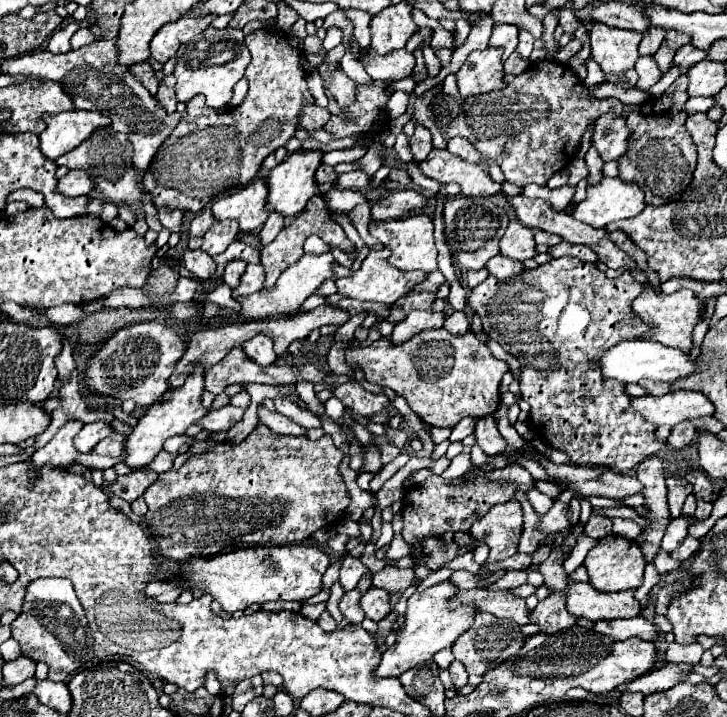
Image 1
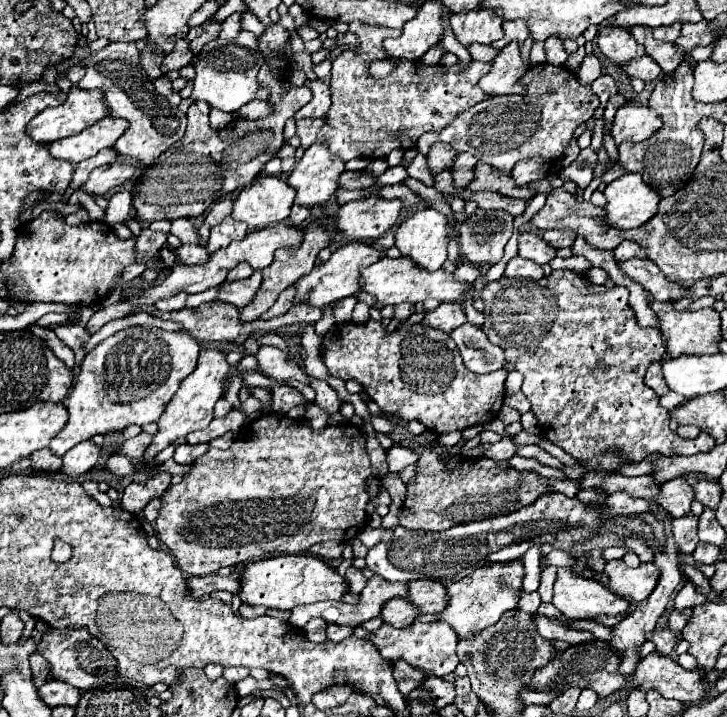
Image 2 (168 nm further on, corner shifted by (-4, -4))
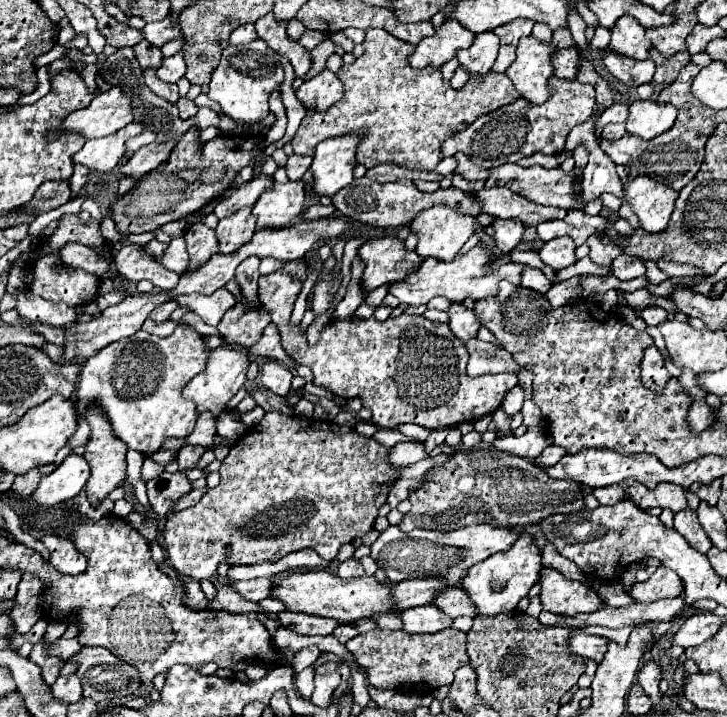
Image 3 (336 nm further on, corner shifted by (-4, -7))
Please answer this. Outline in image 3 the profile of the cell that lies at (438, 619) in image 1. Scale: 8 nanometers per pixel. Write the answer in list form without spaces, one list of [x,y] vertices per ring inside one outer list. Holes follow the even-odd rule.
[[[523,534],[507,552],[497,552],[483,562],[469,568],[467,576],[463,578],[463,590],[475,604],[477,614],[481,616],[495,616],[499,612],[511,612],[517,608],[517,602],[529,594],[531,586],[541,576],[541,556],[539,548],[533,544],[529,534]]]

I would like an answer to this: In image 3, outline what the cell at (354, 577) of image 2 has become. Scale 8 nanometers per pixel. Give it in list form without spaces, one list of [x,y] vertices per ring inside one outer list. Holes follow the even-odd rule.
[[[351,558],[351,560],[341,562],[337,574],[339,574],[341,578],[361,578],[365,572],[363,572],[363,568],[361,568],[361,562],[355,560],[355,558]]]

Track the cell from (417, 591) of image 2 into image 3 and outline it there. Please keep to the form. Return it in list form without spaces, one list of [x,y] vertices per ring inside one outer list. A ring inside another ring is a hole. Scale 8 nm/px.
[[[445,588],[437,594],[437,598],[433,600],[433,604],[445,612],[449,618],[457,618],[457,616],[475,616],[475,606],[469,600],[469,596],[461,590],[461,588]]]

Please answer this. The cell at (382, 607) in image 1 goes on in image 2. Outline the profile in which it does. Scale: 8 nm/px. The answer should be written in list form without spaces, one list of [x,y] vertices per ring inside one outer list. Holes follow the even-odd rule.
[[[391,599],[381,611],[381,619],[399,629],[413,625],[413,619],[417,619],[419,615],[421,611],[417,611],[417,607],[413,607],[409,599]]]

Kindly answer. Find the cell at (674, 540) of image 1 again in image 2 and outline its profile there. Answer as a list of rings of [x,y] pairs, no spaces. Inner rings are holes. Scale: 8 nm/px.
[[[693,513],[683,515],[679,519],[673,519],[673,535],[675,535],[675,543],[677,549],[681,553],[691,555],[699,543],[697,537],[697,517]]]

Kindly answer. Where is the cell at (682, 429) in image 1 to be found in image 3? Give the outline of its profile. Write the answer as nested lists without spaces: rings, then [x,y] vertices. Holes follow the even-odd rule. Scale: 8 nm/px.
[[[699,400],[699,402],[693,402],[689,406],[689,416],[687,416],[687,424],[693,432],[703,432],[711,426],[711,408]]]

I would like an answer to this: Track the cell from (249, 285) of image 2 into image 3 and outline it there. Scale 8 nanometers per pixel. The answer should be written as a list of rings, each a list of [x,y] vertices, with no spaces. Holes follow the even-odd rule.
[[[223,286],[219,290],[215,290],[209,296],[201,296],[201,294],[189,294],[189,296],[177,296],[179,306],[187,306],[191,312],[199,314],[203,318],[205,324],[217,326],[223,318],[223,314],[237,302],[235,296]]]

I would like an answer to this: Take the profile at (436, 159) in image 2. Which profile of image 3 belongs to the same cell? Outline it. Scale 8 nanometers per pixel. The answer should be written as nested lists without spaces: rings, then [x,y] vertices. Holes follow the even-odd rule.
[[[455,154],[455,158],[457,158],[455,174],[459,174],[461,178],[465,180],[485,180],[487,178],[487,170],[473,164],[465,154]]]

